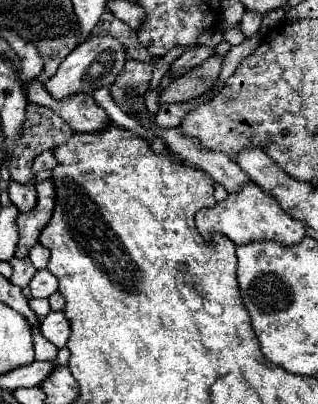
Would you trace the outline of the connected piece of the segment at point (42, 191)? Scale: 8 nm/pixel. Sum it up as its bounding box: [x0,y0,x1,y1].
[17,180,53,258]

